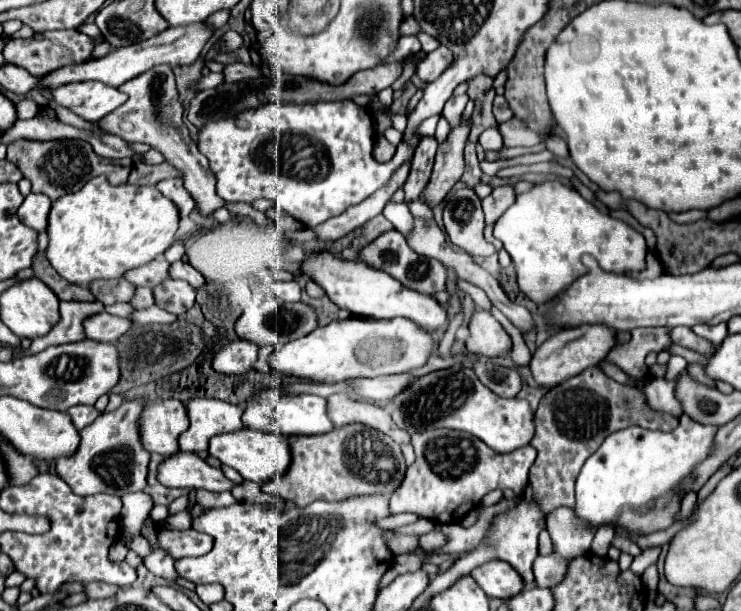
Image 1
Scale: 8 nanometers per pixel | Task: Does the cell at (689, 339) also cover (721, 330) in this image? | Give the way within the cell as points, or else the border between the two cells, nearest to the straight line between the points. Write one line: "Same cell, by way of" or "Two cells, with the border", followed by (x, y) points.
Two cells, with the border (692, 329), (698, 336), (704, 337), (706, 340), (708, 340), (708, 342), (711, 342), (716, 348)

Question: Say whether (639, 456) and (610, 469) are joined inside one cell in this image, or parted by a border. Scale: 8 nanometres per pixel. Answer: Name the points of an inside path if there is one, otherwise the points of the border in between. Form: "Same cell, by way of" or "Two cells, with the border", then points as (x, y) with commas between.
Same cell, by way of (623, 456)

